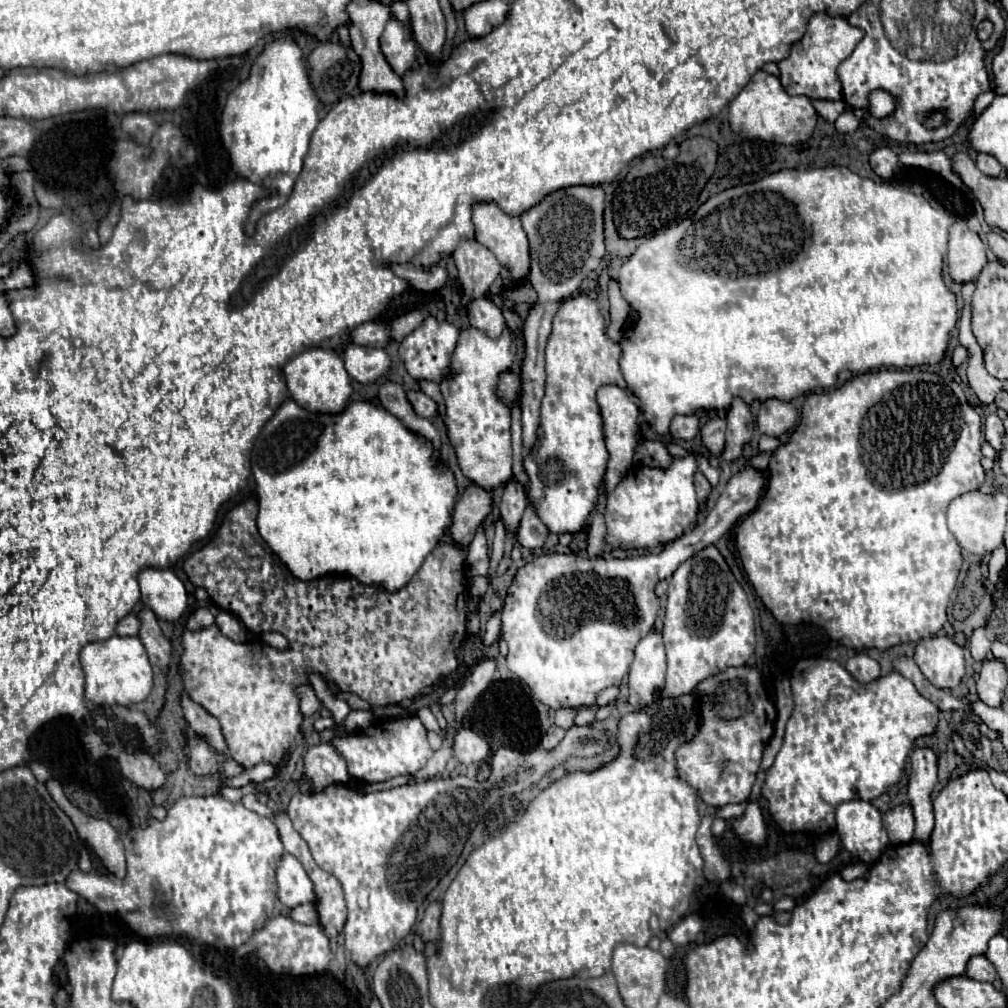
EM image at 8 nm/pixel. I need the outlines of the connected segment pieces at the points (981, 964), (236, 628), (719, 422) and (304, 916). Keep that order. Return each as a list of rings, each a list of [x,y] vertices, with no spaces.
[[[976,955],[968,961],[968,969],[966,969],[966,975],[970,979],[976,979],[976,981],[986,981],[986,983],[992,983],[996,989],[1004,989],[994,965],[984,957],[984,955]]]
[[[220,611],[215,618],[215,624],[219,627],[222,634],[236,642],[246,641],[246,629],[240,625],[238,619],[228,611]]]
[[[718,417],[710,419],[702,427],[700,435],[702,435],[702,443],[708,447],[708,451],[714,455],[720,455],[724,449],[724,419],[718,419]]]
[[[306,903],[306,905],[298,905],[290,911],[288,915],[292,921],[298,921],[298,923],[306,923],[306,925],[316,925],[318,923],[318,915],[316,915],[316,909],[312,903]]]

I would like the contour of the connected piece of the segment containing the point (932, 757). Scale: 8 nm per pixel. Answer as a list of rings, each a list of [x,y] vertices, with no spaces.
[[[930,747],[914,749],[910,761],[912,761],[912,773],[908,783],[908,799],[914,807],[916,817],[914,839],[926,841],[934,827],[930,793],[936,785],[936,753]]]

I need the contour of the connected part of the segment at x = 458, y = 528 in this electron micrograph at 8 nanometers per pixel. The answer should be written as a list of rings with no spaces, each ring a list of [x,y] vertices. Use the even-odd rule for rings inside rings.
[[[478,485],[466,487],[466,491],[458,499],[454,515],[452,515],[450,535],[454,537],[454,541],[458,545],[468,547],[470,541],[474,539],[476,529],[482,525],[482,521],[490,513],[492,513],[492,493]]]

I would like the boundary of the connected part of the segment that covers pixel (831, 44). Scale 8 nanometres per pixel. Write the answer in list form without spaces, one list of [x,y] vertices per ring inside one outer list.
[[[816,13],[808,21],[808,49],[806,43],[794,43],[786,59],[778,63],[780,81],[786,93],[790,95],[806,95],[810,99],[842,99],[842,85],[836,75],[836,67],[854,51],[864,33],[858,27],[848,25],[844,17],[828,17],[824,13]]]

